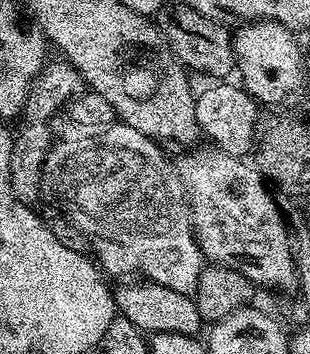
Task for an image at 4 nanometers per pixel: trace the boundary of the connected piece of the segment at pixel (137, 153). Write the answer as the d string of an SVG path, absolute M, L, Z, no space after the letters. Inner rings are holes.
M120 122L92 134L78 136L81 136L78 140L58 139L49 149L41 171L42 197L48 203L56 204L75 226L79 226L79 230L83 230L83 234L89 236L92 251L97 251L100 267L110 277L144 278L159 286L167 286L167 290L192 294L197 289L203 257L197 236L193 233L189 200L185 197L185 188L181 185L181 176L174 161L169 161L161 153L162 145L158 141Z

